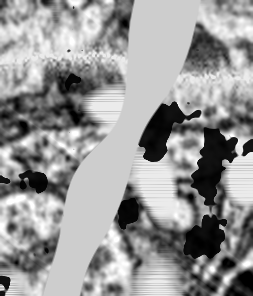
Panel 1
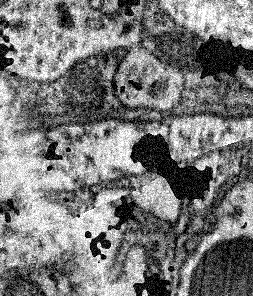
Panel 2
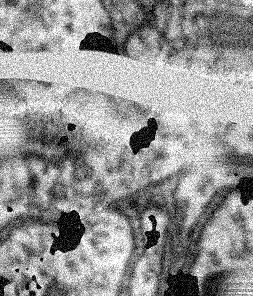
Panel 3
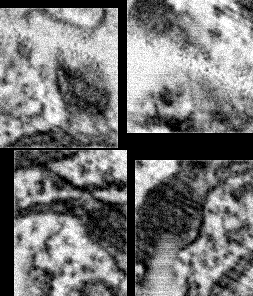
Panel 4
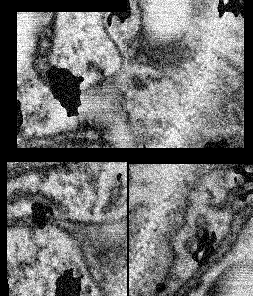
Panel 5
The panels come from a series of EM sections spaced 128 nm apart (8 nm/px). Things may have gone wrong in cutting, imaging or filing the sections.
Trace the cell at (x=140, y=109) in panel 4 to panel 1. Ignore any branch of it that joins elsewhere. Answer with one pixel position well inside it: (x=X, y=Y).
(x=192, y=91)

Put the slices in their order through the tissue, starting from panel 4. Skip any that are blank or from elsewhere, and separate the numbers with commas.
4, 5, 1, 2, 3

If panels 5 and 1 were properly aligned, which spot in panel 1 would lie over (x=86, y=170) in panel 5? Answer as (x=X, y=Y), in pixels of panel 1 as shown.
(x=79, y=139)

